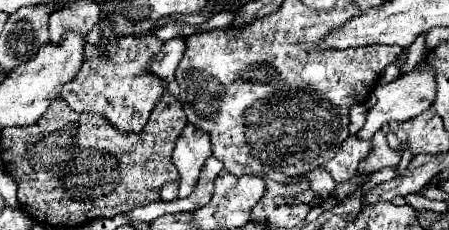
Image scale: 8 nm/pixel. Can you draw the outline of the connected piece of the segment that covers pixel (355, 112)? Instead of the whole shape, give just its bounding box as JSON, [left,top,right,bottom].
[350,104,368,134]

